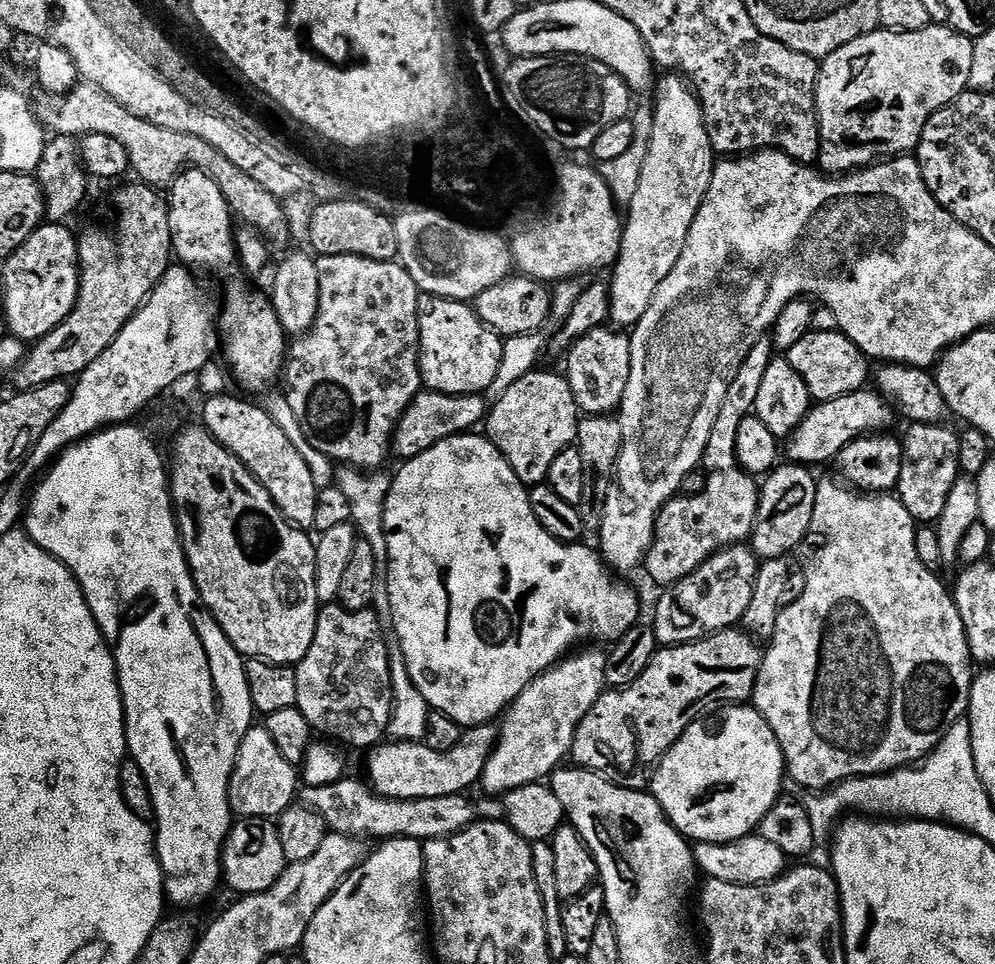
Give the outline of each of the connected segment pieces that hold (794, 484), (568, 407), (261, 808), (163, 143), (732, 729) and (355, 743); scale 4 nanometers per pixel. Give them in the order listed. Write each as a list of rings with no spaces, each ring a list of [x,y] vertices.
[[[784,462],[763,477],[756,521],[750,537],[750,548],[761,561],[791,557],[791,552],[803,545],[810,530],[810,518],[814,518],[814,498],[818,483],[817,477],[812,477],[808,472],[811,471],[807,467]]]
[[[533,370],[519,378],[496,403],[489,407],[486,417],[488,441],[506,458],[510,470],[526,486],[547,481],[550,465],[562,450],[573,447],[576,427],[582,416],[570,394],[567,379],[559,371]]]
[[[253,726],[246,734],[246,738],[242,738],[234,774],[230,778],[228,801],[233,813],[240,818],[263,820],[279,818],[297,799],[296,778],[298,782],[297,765],[286,762],[286,758],[282,758],[282,754],[274,746],[274,740],[270,738],[264,727]]]
[[[95,82],[77,83],[76,87],[71,88],[64,96],[40,94],[40,97],[34,100],[34,111],[36,119],[43,124],[44,128],[49,133],[58,136],[80,138],[90,134],[110,134],[110,138],[118,138],[118,142],[122,142],[122,146],[126,146],[131,171],[133,173],[136,171],[140,175],[137,177],[154,189],[167,189],[176,181],[181,172],[189,168],[197,168],[198,171],[205,172],[210,178],[214,178],[218,190],[222,190],[222,198],[226,198],[233,217],[240,219],[241,216],[244,219],[243,223],[249,228],[256,229],[273,249],[289,247],[291,234],[287,228],[286,210],[281,197],[269,194],[263,186],[258,186],[258,182],[254,182],[254,178],[250,178],[250,174],[245,174],[240,167],[234,166],[234,162],[228,161],[226,154],[222,154],[222,150],[214,150],[214,146],[210,146],[210,142],[202,142],[202,138],[194,138],[194,134],[178,134],[178,130],[162,130],[162,126],[150,126],[150,122],[146,122],[142,118],[134,118],[134,114],[130,114],[130,110],[126,110],[126,106],[122,106],[113,96],[103,92],[100,85]]]
[[[741,702],[709,711],[695,720],[655,765],[650,784],[651,780],[650,795],[659,802],[668,821],[689,841],[729,844],[753,835],[759,829],[762,818],[766,818],[768,811],[781,799],[780,787],[784,780],[786,784],[786,769],[782,746],[766,718],[762,718],[754,706]]]
[[[339,602],[323,605],[316,619],[314,642],[306,650],[306,658],[295,665],[298,682],[296,707],[310,722],[313,733],[341,740],[352,748],[371,750],[388,736],[388,727],[392,721],[392,675],[388,661],[388,640],[380,629],[380,620],[372,608],[363,608],[355,612],[346,610]]]

